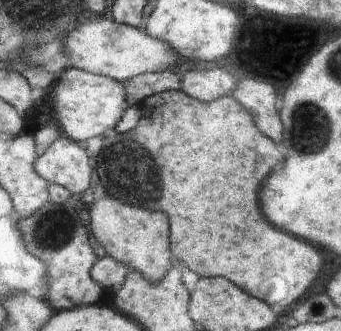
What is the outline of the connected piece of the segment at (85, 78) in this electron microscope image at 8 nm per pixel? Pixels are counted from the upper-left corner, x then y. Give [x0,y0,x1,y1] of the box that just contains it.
[50,68,129,143]

